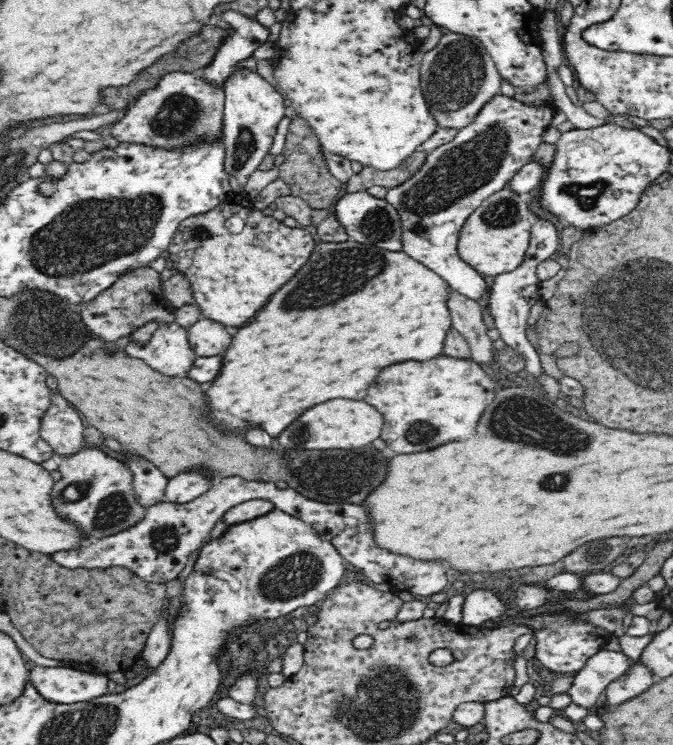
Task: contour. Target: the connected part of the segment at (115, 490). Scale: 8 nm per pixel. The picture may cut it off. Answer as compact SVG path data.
M96 446L82 449L74 456L60 456L58 460L58 471L62 473L62 478L55 482L53 488L55 507L73 520L78 520L91 533L92 543L136 526L146 518L147 510L155 505L143 504L139 500L135 473L130 465Z

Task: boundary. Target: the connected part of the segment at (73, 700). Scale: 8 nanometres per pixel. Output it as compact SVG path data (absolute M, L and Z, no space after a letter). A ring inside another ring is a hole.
M36 663L36 666L30 668L29 684L36 690L38 696L45 703L52 704L77 704L88 700L96 699L98 696L108 695L107 674L91 674L78 669L65 667L52 668L52 666L44 666Z

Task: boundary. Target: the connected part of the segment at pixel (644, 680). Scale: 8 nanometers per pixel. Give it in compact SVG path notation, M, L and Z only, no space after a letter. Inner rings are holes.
M636 663L624 674L606 686L606 704L616 708L625 702L633 700L652 687L656 679L652 678L648 670L644 670L640 663Z

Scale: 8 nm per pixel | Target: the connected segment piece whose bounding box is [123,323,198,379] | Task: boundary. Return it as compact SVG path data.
M163 324L156 329L152 340L146 346L127 345L123 350L124 358L138 358L152 366L156 372L170 376L170 378L191 378L191 370L195 367L196 359L198 358L196 352L192 350L189 340L189 332L187 328L179 324Z

